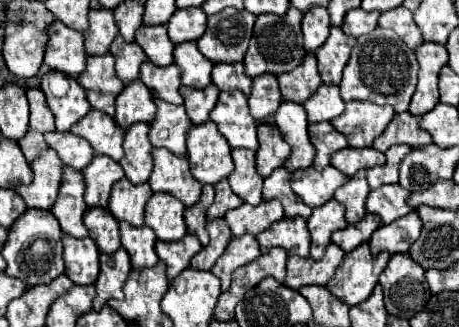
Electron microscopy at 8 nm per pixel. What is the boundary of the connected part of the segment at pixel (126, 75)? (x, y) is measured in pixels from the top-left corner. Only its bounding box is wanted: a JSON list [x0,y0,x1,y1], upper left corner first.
[109,35,147,85]

